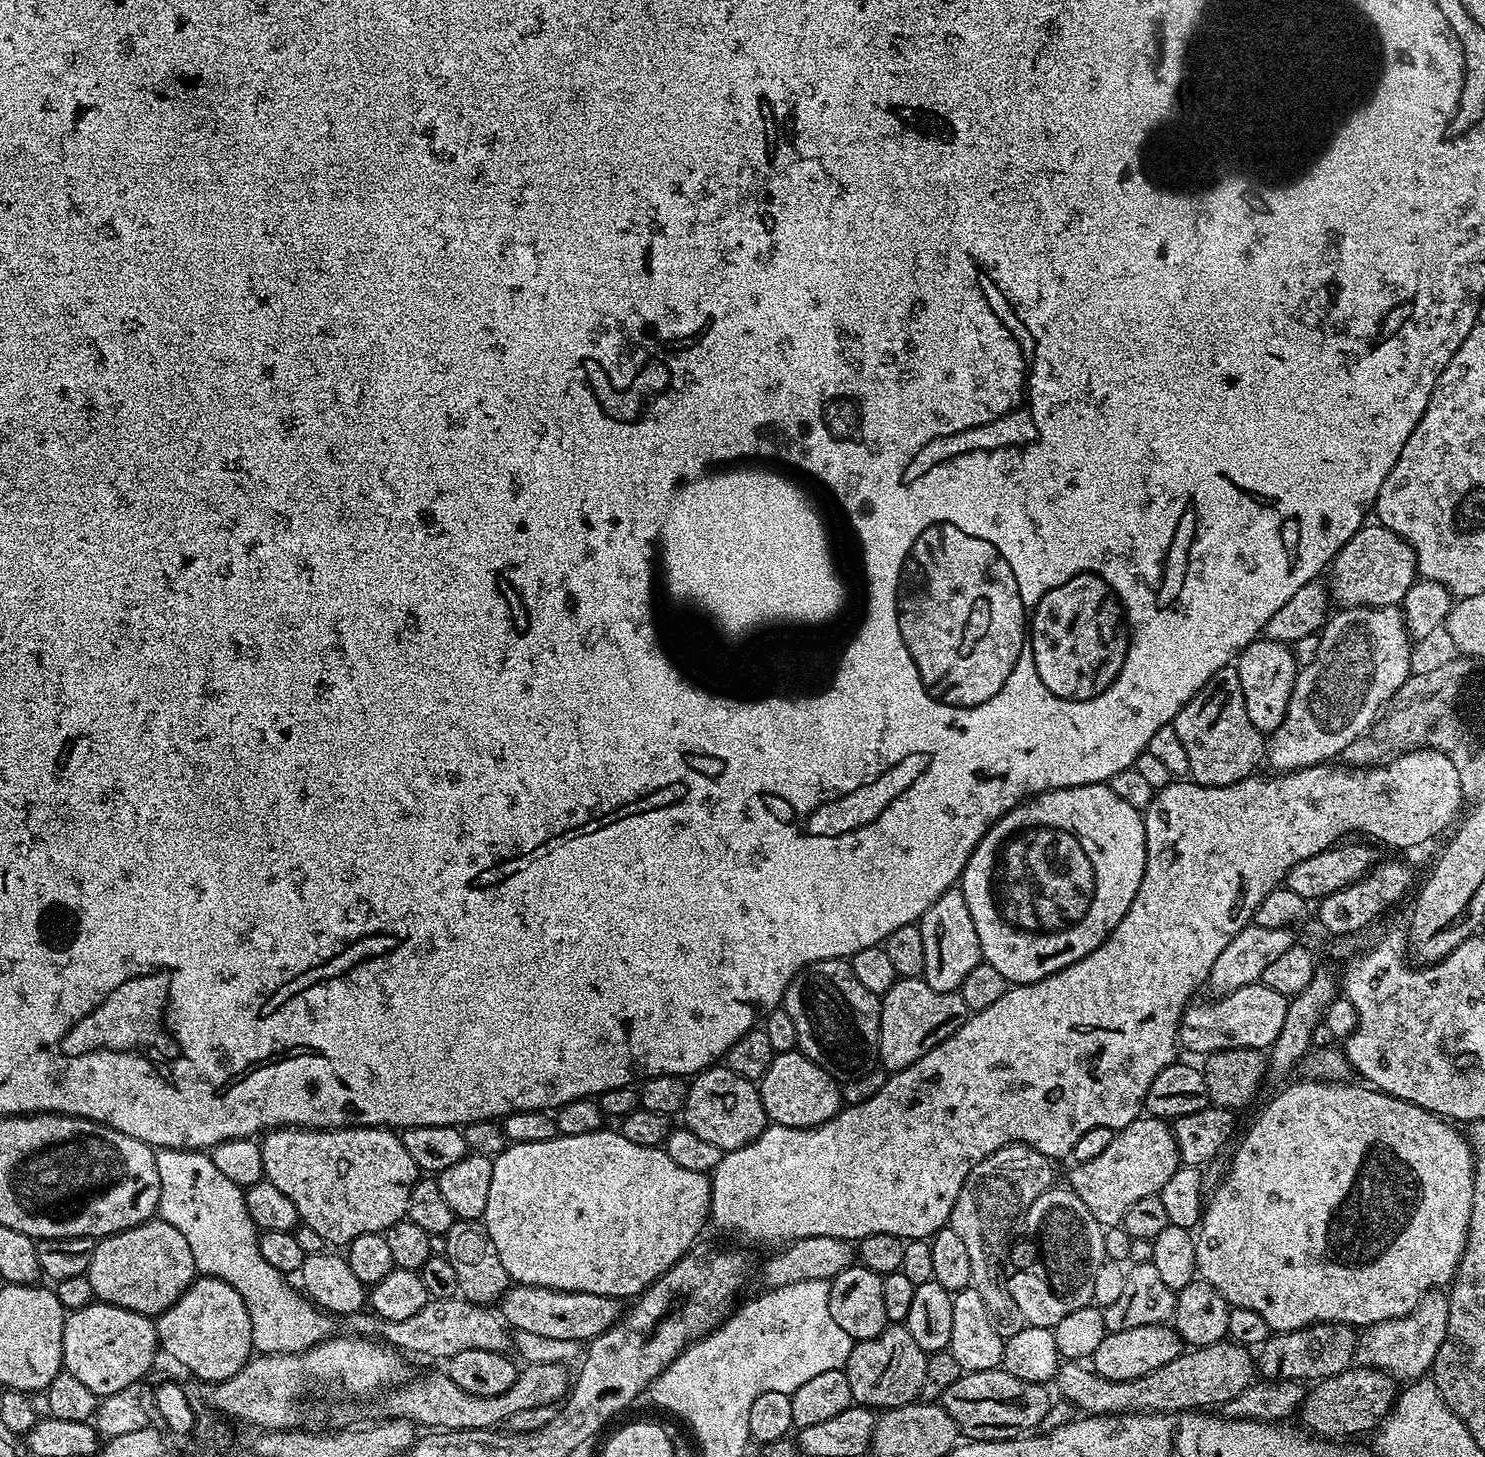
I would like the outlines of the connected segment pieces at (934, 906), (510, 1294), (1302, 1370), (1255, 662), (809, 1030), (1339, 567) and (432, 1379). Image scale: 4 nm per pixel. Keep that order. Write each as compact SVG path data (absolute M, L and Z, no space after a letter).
M956 886L947 888L920 916L918 923L922 930L922 950L926 950L923 980L939 992L959 992L966 974L970 974L970 970L974 970L974 966L982 963L978 930L974 930L974 918L970 918L970 906L966 906L964 893Z
M516 1284L509 1287L504 1297L498 1301L498 1312L509 1329L526 1334L543 1334L545 1338L566 1338L587 1342L595 1336L601 1336L610 1326L614 1326L622 1315L621 1301L615 1296L603 1296L602 1294L582 1294L581 1292L563 1292L562 1290L550 1290L542 1286L530 1286L529 1284Z
M1314 1324L1310 1328L1299 1328L1293 1332L1277 1332L1269 1335L1268 1341L1258 1349L1258 1372L1266 1380L1298 1380L1315 1382L1342 1374L1353 1367L1356 1358L1357 1329L1350 1324Z
M1257 638L1241 650L1234 666L1242 681L1242 698L1246 698L1246 714L1250 714L1250 722L1265 734L1278 730L1278 726L1282 726L1282 718L1286 718L1286 706L1290 706L1290 694L1298 671L1293 649L1287 644Z
M841 958L838 960L819 960L813 964L807 964L789 982L788 989L784 991L782 1007L786 1010L786 1014L790 1014L790 1018L794 1022L794 1030L798 1030L797 1049L803 1052L806 1058L810 1058L815 1064L822 1066L822 1070L826 1070L826 1074L833 1076L837 1082L843 1082L854 1078L862 1078L862 1074L870 1074L870 1070L877 1067L880 1059L880 1002L881 997L876 996L870 990L866 990L866 986L862 986L862 982L858 982L858 978L854 978L854 970L851 963L847 959Z
M1379 522L1365 523L1342 546L1330 565L1332 584L1330 596L1340 608L1391 608L1404 603L1406 590L1418 579L1416 555L1408 543L1394 530L1384 528Z
M524 1364L517 1371L510 1390L502 1390L502 1394L493 1396L470 1394L443 1371L428 1372L417 1380L409 1379L387 1393L387 1415L398 1420L411 1420L417 1426L425 1424L428 1430L496 1430L507 1425L508 1419L522 1410L531 1410L533 1406L559 1405L570 1392L568 1371L563 1364Z

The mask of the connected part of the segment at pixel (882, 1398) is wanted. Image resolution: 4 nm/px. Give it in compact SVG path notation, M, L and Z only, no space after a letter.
M894 1324L874 1338L855 1341L842 1370L850 1382L850 1394L857 1405L887 1410L911 1404L919 1397L922 1381L926 1378L928 1357L929 1353L921 1350L918 1342L910 1338L904 1324Z

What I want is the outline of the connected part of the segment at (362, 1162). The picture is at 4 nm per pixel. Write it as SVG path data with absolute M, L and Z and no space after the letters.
M281 1126L269 1131L259 1141L262 1150L264 1179L268 1180L298 1210L301 1221L310 1230L322 1234L325 1245L347 1246L362 1234L387 1232L399 1220L408 1215L410 1190L414 1190L418 1169L414 1158L402 1146L399 1135L393 1129L383 1128L294 1128Z

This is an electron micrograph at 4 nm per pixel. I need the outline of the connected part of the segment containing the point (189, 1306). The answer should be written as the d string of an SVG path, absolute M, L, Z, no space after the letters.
M201 1275L193 1280L186 1291L169 1306L161 1316L155 1317L156 1338L159 1347L172 1360L177 1360L188 1372L193 1372L200 1382L219 1382L238 1374L242 1366L254 1355L250 1314L242 1302L242 1296L234 1286L213 1276Z

